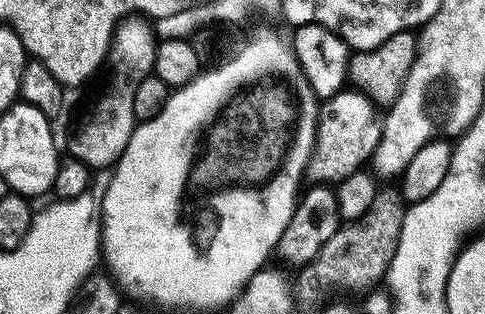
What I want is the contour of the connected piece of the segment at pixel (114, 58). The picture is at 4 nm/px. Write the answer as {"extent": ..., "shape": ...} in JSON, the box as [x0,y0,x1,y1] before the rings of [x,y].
{"extent":[70,18,157,170],"shape":[[[127,18],[116,27],[109,53],[112,80],[96,98],[91,113],[80,122],[71,140],[70,155],[92,170],[107,170],[116,164],[135,132],[137,121],[133,114],[133,94],[137,94],[137,86],[141,86],[144,78],[152,75],[157,43],[152,25],[143,20],[146,19]]]}

